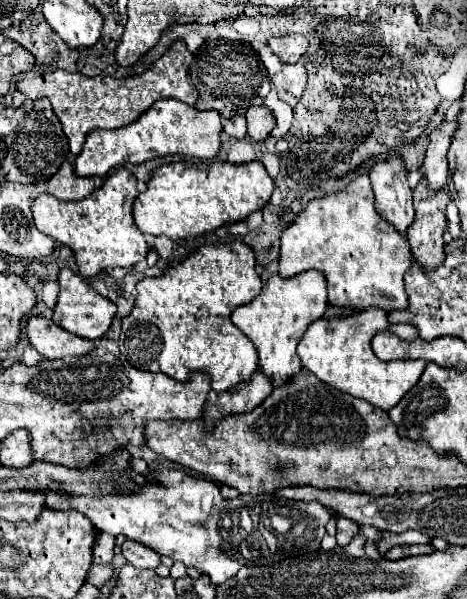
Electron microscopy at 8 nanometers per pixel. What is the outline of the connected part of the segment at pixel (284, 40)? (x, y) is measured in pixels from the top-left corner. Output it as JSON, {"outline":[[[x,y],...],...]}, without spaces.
{"outline":[[[288,33],[268,39],[268,47],[282,63],[298,63],[308,49],[308,39],[300,33]]]}

